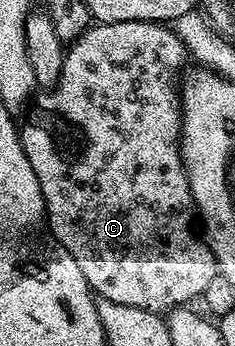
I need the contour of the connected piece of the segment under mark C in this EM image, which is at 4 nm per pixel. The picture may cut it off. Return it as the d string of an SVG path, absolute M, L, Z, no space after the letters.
M135 20L134 22L110 22L102 24L99 22L93 23L78 37L72 41L67 49L64 65L62 66L62 74L58 78L58 82L52 89L44 90L35 97L36 109L28 116L28 121L25 124L19 125L18 131L20 141L22 142L22 150L26 150L26 158L30 158L30 167L34 169L34 178L38 178L38 186L42 190L42 198L44 199L44 215L48 225L48 231L52 234L52 239L57 240L60 245L66 250L70 250L70 258L74 258L74 262L78 262L78 266L82 269L82 274L86 274L86 282L92 288L93 293L100 300L109 300L110 302L118 302L122 306L138 306L142 310L150 310L157 314L167 314L174 308L188 306L193 303L192 299L203 297L206 286L210 286L210 282L218 274L216 267L216 259L210 250L207 240L203 235L198 234L192 229L192 220L194 224L194 205L192 202L192 191L188 185L188 175L184 169L184 159L180 156L180 98L178 95L178 80L172 77L172 68L180 68L184 64L184 59L188 60L190 53L184 46L184 41L180 40L176 31L174 31L167 23L153 22L150 20Z

